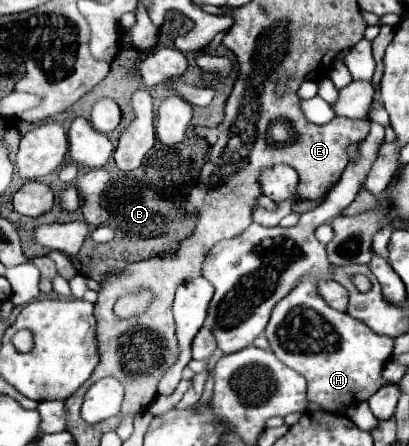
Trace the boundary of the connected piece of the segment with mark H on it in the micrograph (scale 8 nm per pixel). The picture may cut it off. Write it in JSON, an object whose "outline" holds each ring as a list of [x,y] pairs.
{"outline":[[[311,279],[299,283],[271,311],[265,335],[271,351],[307,381],[307,399],[327,411],[343,411],[355,401],[367,401],[387,383],[381,377],[385,361],[391,357],[393,339],[375,335],[367,325],[347,313],[331,309],[311,285]]]}

